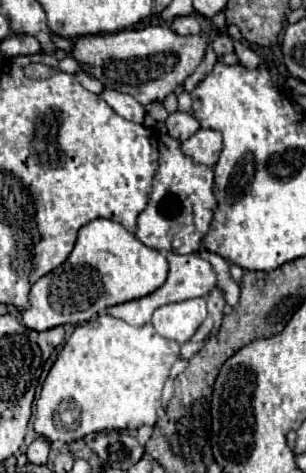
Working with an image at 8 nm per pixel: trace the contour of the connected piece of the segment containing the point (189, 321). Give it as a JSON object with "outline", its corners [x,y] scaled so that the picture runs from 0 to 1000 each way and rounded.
{"outline":[[[611,632],[585,641],[552,641],[520,649],[500,662],[500,691],[526,712],[565,717],[578,725],[605,725],[644,700],[644,691],[676,670],[670,632]]]}

